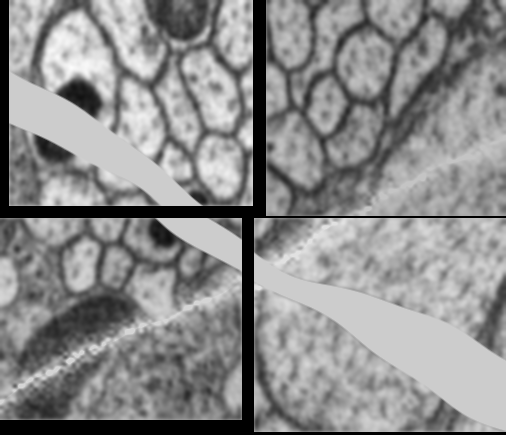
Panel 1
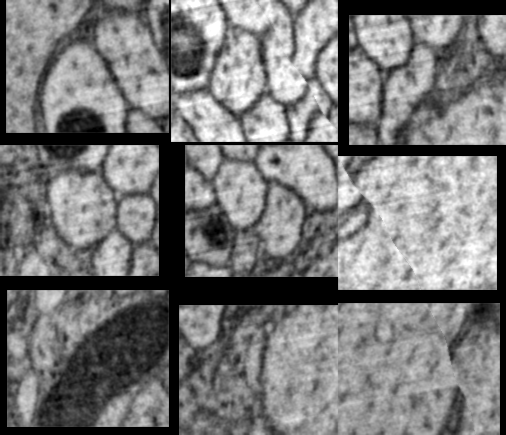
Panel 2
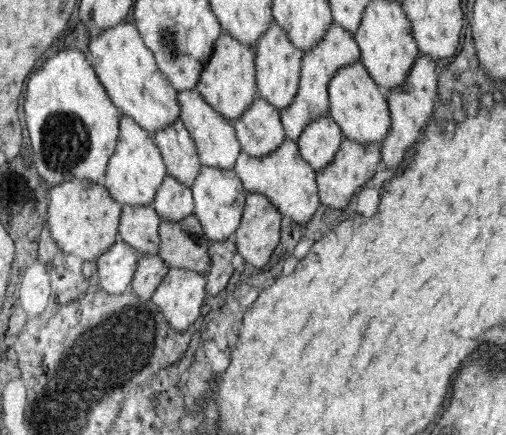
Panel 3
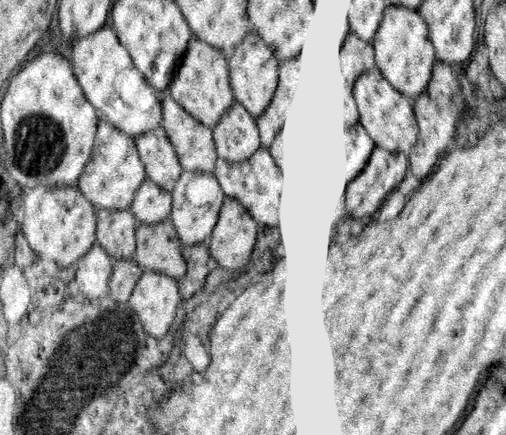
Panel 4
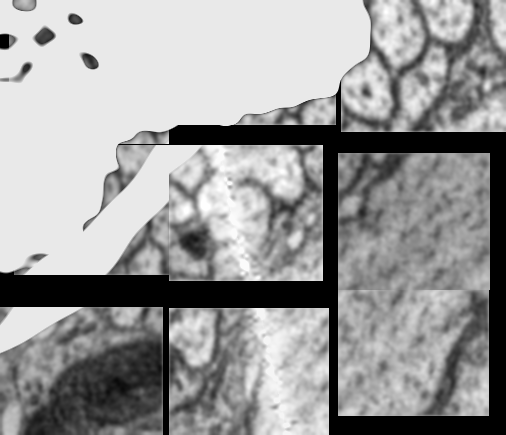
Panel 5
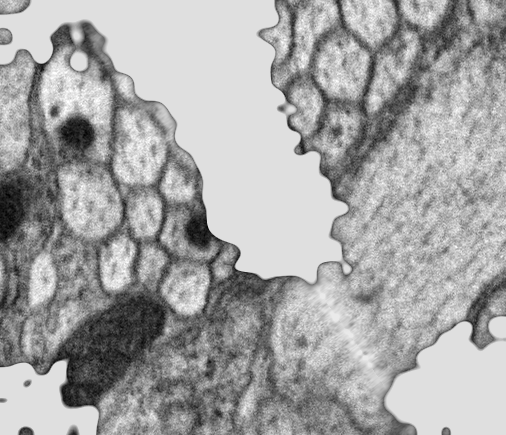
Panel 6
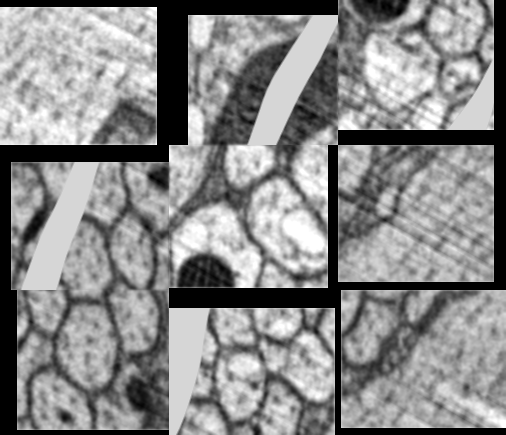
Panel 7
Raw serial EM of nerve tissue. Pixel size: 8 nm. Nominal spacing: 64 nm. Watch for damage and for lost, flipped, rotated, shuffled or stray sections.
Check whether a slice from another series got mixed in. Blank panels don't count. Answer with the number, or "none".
none

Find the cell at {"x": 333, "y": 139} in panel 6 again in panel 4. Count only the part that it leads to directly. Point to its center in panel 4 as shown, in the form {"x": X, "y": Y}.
{"x": 384, "y": 172}

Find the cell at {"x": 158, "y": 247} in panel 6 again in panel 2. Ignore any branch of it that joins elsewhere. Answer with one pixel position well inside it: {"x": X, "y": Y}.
{"x": 148, "y": 262}

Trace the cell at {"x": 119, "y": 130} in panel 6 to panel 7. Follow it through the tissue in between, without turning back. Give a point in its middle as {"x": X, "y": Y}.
{"x": 458, "y": 19}

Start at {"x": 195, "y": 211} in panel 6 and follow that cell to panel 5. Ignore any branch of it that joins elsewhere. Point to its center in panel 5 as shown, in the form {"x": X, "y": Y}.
{"x": 185, "y": 250}

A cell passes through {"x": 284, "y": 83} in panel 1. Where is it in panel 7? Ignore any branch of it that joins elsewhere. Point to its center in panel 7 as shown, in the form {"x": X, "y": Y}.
{"x": 280, "y": 316}

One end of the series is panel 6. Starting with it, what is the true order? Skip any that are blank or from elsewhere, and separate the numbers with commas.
6, 1, 2, 5, 3, 4, 7

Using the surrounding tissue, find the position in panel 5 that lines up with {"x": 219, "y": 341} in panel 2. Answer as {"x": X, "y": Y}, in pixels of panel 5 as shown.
{"x": 216, "y": 356}

